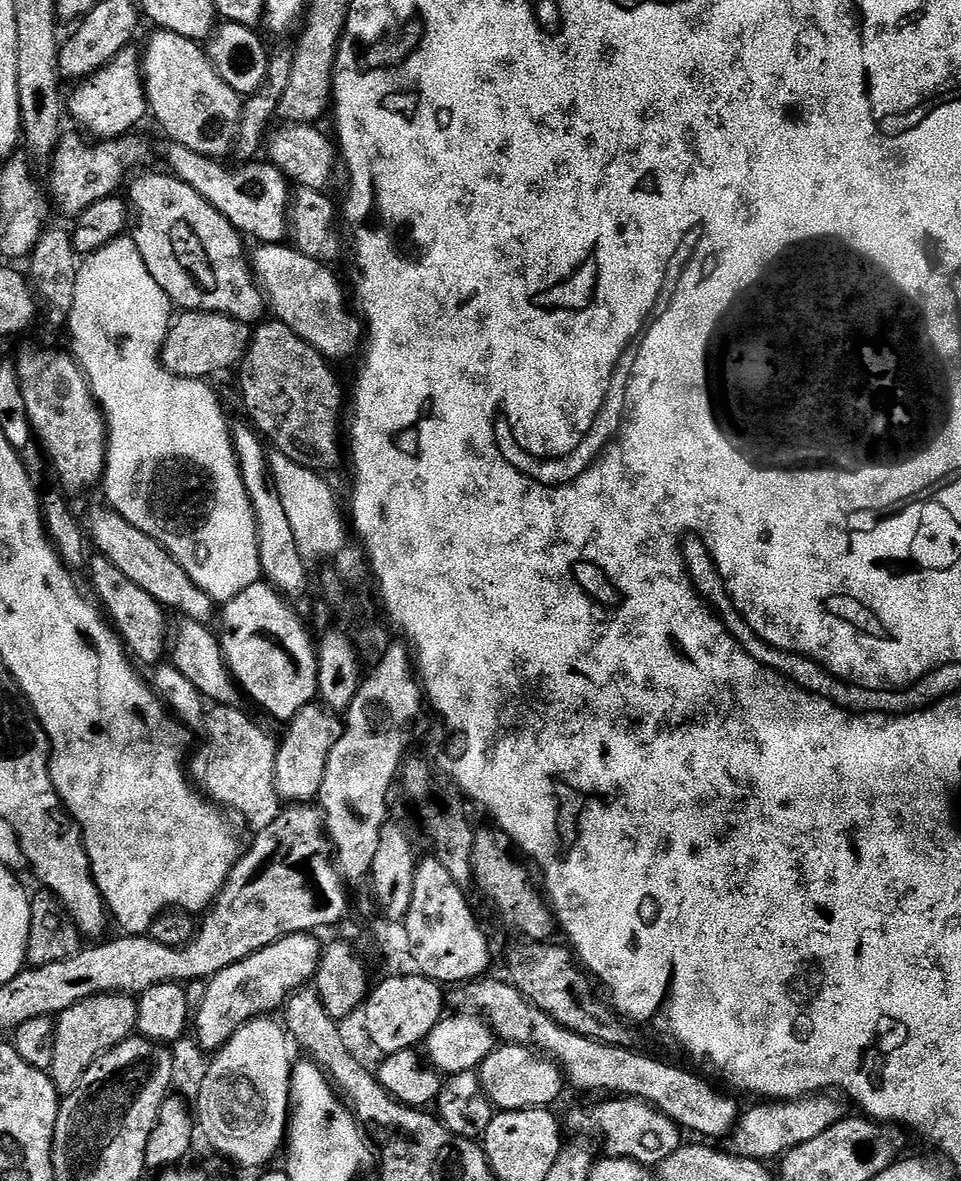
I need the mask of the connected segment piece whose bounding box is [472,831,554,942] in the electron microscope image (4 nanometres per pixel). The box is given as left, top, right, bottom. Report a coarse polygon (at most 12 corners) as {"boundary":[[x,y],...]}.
{"boundary":[[488,832],[472,842],[472,879],[508,928],[532,942],[554,917],[520,864]]}

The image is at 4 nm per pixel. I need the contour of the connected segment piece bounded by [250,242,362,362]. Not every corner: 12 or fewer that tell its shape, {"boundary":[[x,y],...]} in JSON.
{"boundary":[[281,242],[251,249],[267,311],[332,362],[357,355],[327,263]]}

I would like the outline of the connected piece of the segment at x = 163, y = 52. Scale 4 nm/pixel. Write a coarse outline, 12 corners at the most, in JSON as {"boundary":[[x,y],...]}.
{"boundary":[[197,41],[142,48],[151,119],[203,156],[233,147],[242,97]]}

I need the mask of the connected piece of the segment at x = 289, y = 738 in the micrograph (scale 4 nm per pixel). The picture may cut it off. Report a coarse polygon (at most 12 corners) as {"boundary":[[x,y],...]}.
{"boundary":[[310,702],[287,721],[273,786],[284,802],[320,792],[336,745],[329,713]]}

